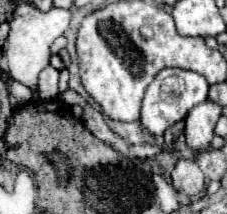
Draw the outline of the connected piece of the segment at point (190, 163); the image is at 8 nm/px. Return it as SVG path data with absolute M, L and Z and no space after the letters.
M179 159L175 163L171 171L171 183L185 197L193 197L205 189L203 173L193 159Z

